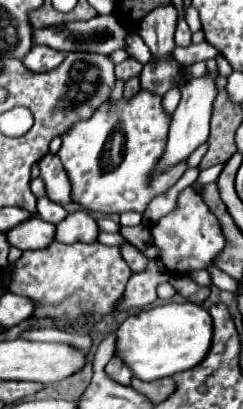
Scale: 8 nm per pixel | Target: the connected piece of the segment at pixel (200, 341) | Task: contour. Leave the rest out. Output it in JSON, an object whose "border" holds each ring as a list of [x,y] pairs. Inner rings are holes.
{"border":[[[164,304],[138,314],[128,316],[116,330],[116,350],[114,356],[130,366],[132,374],[140,380],[152,382],[158,378],[172,376],[194,368],[210,350],[212,340],[212,318],[198,304]]]}

